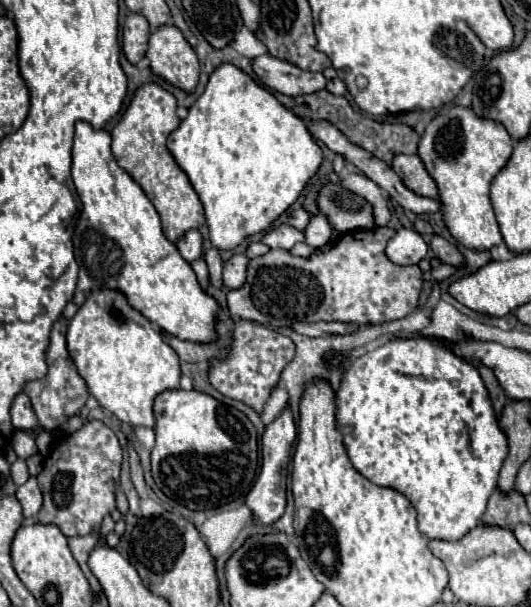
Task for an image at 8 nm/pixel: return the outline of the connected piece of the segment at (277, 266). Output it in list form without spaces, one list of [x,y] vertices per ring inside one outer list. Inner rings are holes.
[[[383,226],[369,232],[359,232],[359,240],[351,234],[341,236],[333,250],[325,254],[313,254],[309,258],[291,256],[287,250],[271,250],[265,256],[249,262],[247,282],[227,294],[227,306],[233,318],[245,318],[271,328],[291,326],[293,322],[345,322],[345,324],[383,324],[399,320],[417,310],[421,294],[421,270],[419,266],[393,266],[385,258],[385,242],[395,234],[393,228]]]

